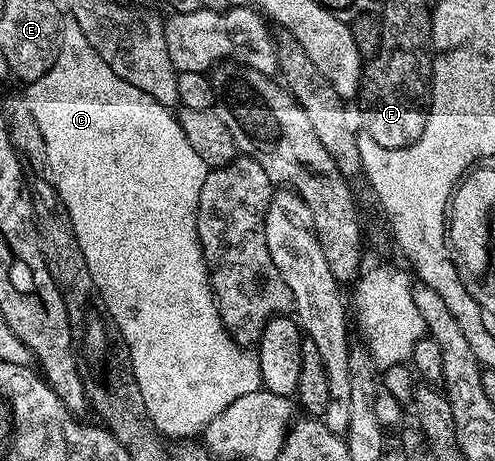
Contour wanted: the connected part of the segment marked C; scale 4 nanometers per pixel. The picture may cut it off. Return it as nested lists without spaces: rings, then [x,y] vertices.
[[[81,27],[67,29],[67,33],[59,30],[59,53],[55,62],[45,76],[26,86],[25,100],[29,111],[35,120],[35,128],[41,138],[45,169],[53,182],[59,198],[65,203],[69,211],[69,219],[73,219],[73,231],[77,235],[77,243],[81,247],[81,255],[85,255],[85,263],[89,267],[89,275],[93,275],[93,283],[97,287],[99,297],[107,308],[107,314],[115,321],[119,334],[123,337],[123,344],[131,352],[131,366],[133,375],[137,379],[137,387],[141,387],[141,399],[145,399],[145,411],[151,417],[156,430],[164,438],[191,439],[202,434],[204,427],[229,403],[237,403],[241,395],[249,395],[257,391],[263,384],[259,358],[250,348],[236,345],[235,340],[227,334],[227,328],[221,323],[221,317],[215,306],[215,296],[211,293],[211,279],[207,276],[207,264],[203,262],[201,243],[197,235],[197,203],[201,199],[201,183],[205,183],[209,172],[207,164],[193,151],[189,139],[185,139],[185,131],[181,131],[176,116],[157,103],[145,91],[137,91],[133,83],[125,83],[125,79],[118,77],[93,51],[89,39],[83,41],[85,35],[79,37]]]

